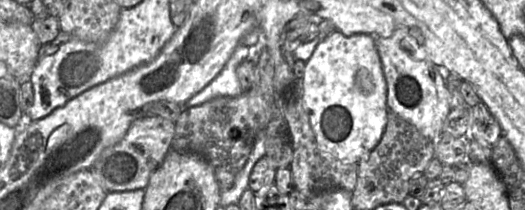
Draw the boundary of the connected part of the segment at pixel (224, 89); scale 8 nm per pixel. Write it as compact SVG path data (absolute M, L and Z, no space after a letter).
M239 44L220 73L200 92L182 105L183 109L202 105L218 97L237 97L243 93L237 67L247 60L249 47Z

